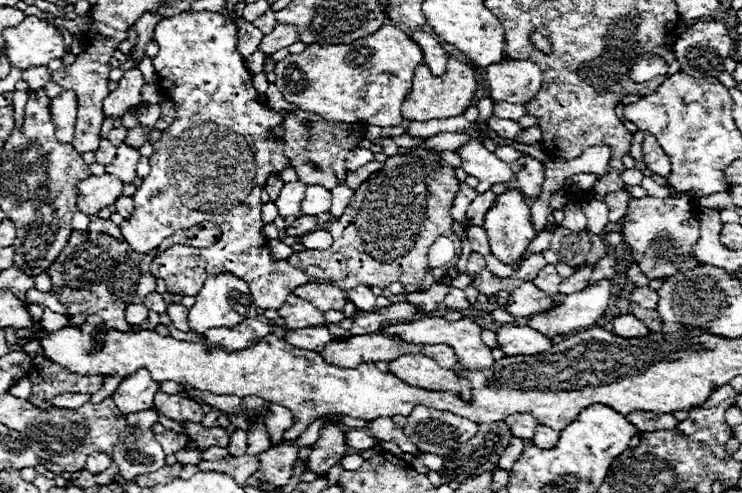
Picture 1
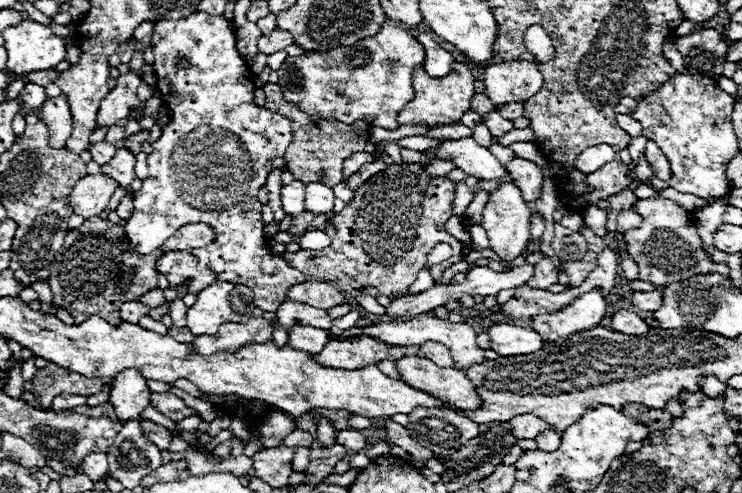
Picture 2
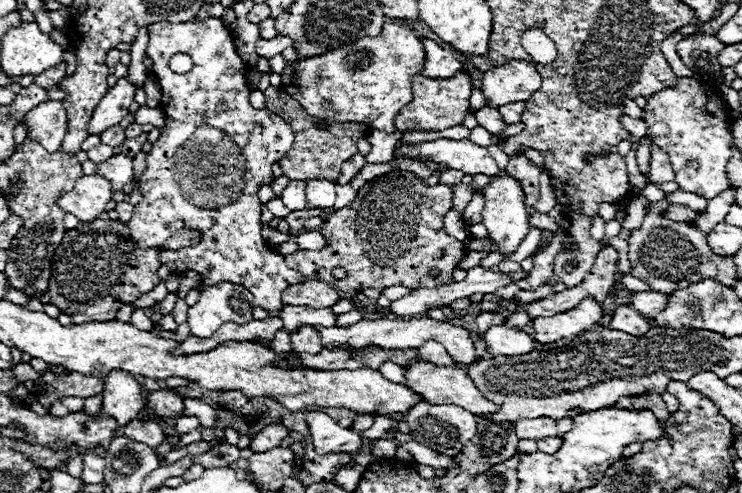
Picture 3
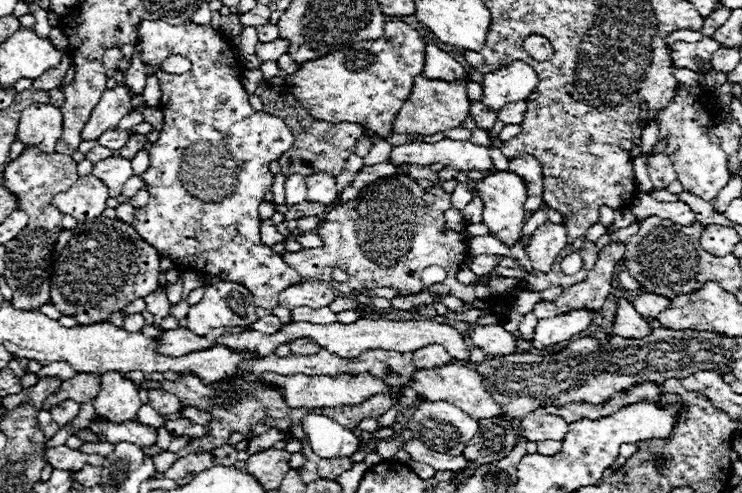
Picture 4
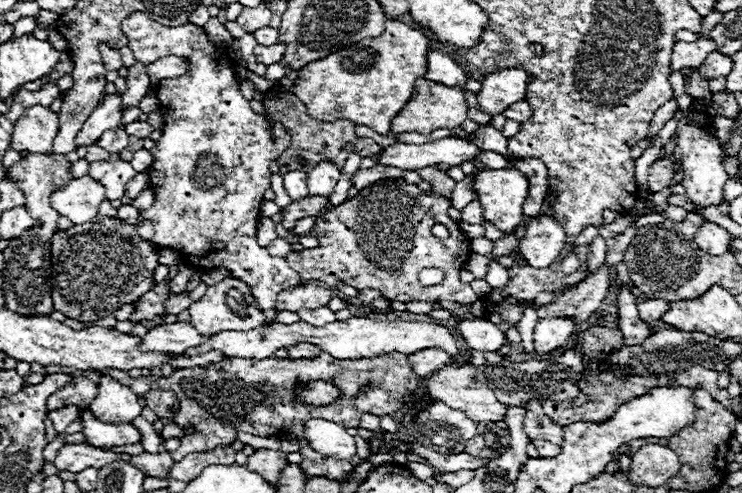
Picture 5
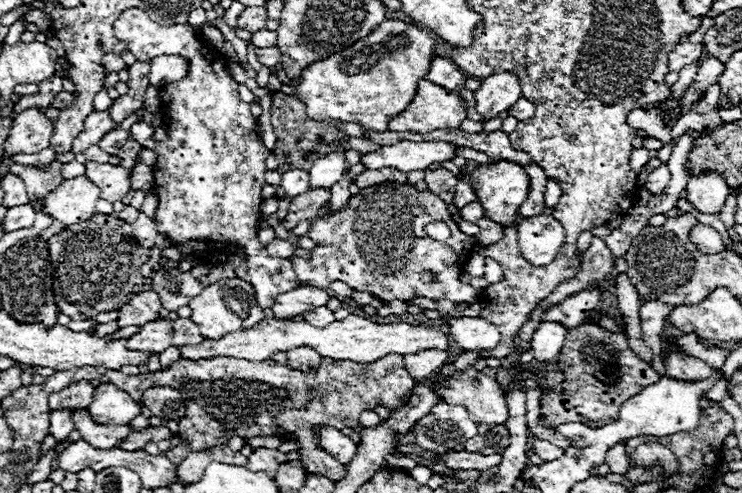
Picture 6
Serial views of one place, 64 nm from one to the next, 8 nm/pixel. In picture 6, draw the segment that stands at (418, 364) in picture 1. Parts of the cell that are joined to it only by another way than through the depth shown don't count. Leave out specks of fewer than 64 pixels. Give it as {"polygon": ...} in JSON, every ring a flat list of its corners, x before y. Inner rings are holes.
{"polygon":[[474,368,452,372,438,388,438,396,452,406,464,406,476,424,504,424,508,420,508,404,496,380]]}

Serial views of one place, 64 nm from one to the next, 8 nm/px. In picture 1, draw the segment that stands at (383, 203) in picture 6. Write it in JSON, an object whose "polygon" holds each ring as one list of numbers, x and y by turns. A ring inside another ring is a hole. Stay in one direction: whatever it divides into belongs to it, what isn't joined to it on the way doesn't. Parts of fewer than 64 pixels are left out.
{"polygon":[[422,146,410,148,408,154,398,154,394,158,388,158,384,162,382,170,374,172,366,182,362,182,358,186,358,190,354,190,354,198,352,198,350,206,346,208,344,216,340,216,336,222,330,224,328,232,334,238,332,248,328,248,328,250,306,250,306,252,300,252,300,254,292,254,288,258,288,264,292,264,294,268,300,268,308,276,328,280,328,282,336,284,342,290,350,290,350,288,356,288,360,284,380,286,384,296,392,304,404,302,406,298,398,298,388,290,388,286,392,282,402,282,406,292,418,292,420,284,424,280,424,274,428,270,434,274,434,278,442,278,448,268,456,266,458,258,454,258,454,262,448,262,440,268,430,268,428,266,428,248,434,244,434,240,438,236,448,236,456,244,460,244,460,238,452,230,454,220,450,216,452,200,454,200,454,196,458,192,458,184,460,184,454,170,456,168,452,168,448,164,440,164,440,154,438,152,426,150]]}

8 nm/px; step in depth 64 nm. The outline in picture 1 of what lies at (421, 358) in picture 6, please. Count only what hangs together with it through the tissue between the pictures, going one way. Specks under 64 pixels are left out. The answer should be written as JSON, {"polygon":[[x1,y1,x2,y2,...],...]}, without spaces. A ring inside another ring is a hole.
{"polygon":[[426,344,422,354,432,358,432,360,436,360,444,368,454,368,458,364,456,352,448,344]]}

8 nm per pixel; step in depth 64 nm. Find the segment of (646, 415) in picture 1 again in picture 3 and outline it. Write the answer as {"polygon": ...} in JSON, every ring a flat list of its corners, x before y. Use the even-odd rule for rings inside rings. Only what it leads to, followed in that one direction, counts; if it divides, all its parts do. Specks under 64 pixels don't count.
{"polygon":[[638,396,638,398,624,398,616,402,616,408,626,408,626,410,651,410,660,422,666,422,670,412,666,410,666,404,662,402,660,396]]}

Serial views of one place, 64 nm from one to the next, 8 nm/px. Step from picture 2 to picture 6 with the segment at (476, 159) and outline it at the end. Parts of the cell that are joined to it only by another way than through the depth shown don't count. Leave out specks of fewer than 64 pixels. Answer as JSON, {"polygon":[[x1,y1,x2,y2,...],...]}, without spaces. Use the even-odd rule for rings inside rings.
{"polygon":[[396,142,390,146,380,146,378,152,362,154,360,162,366,168,396,168,400,172,426,170,434,162,446,162,456,158,454,142]]}

